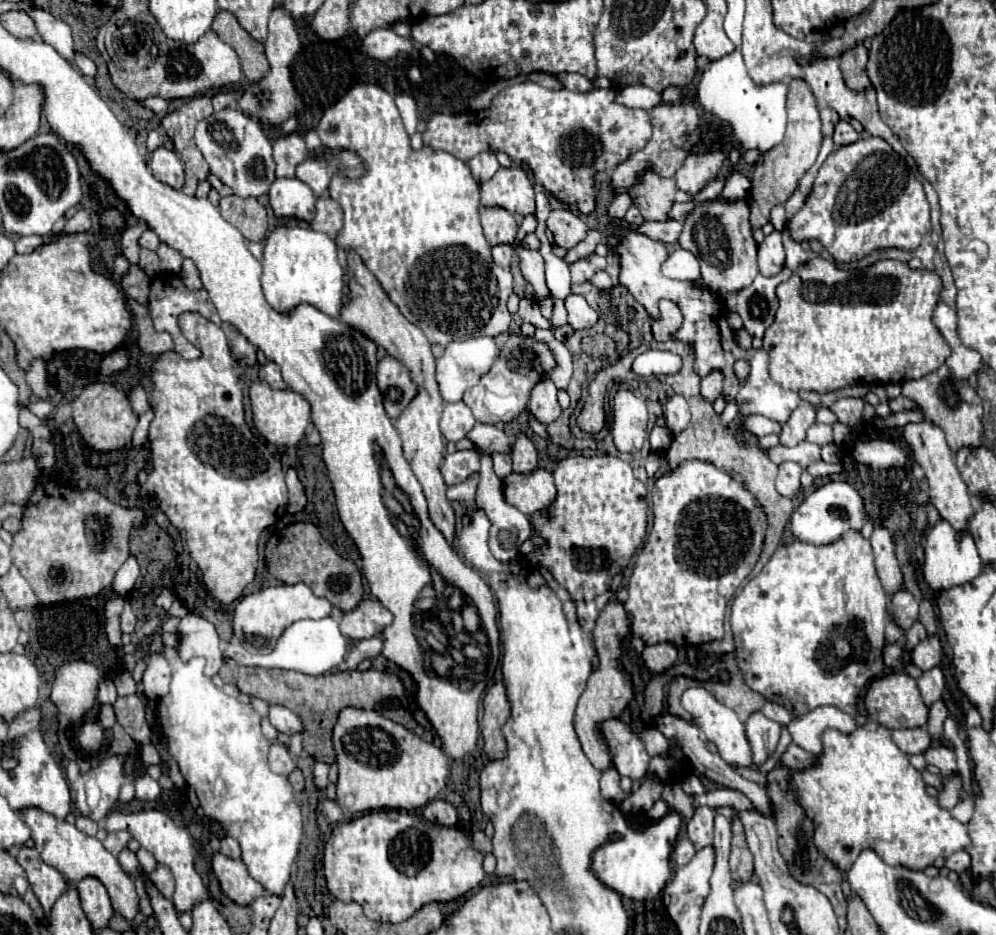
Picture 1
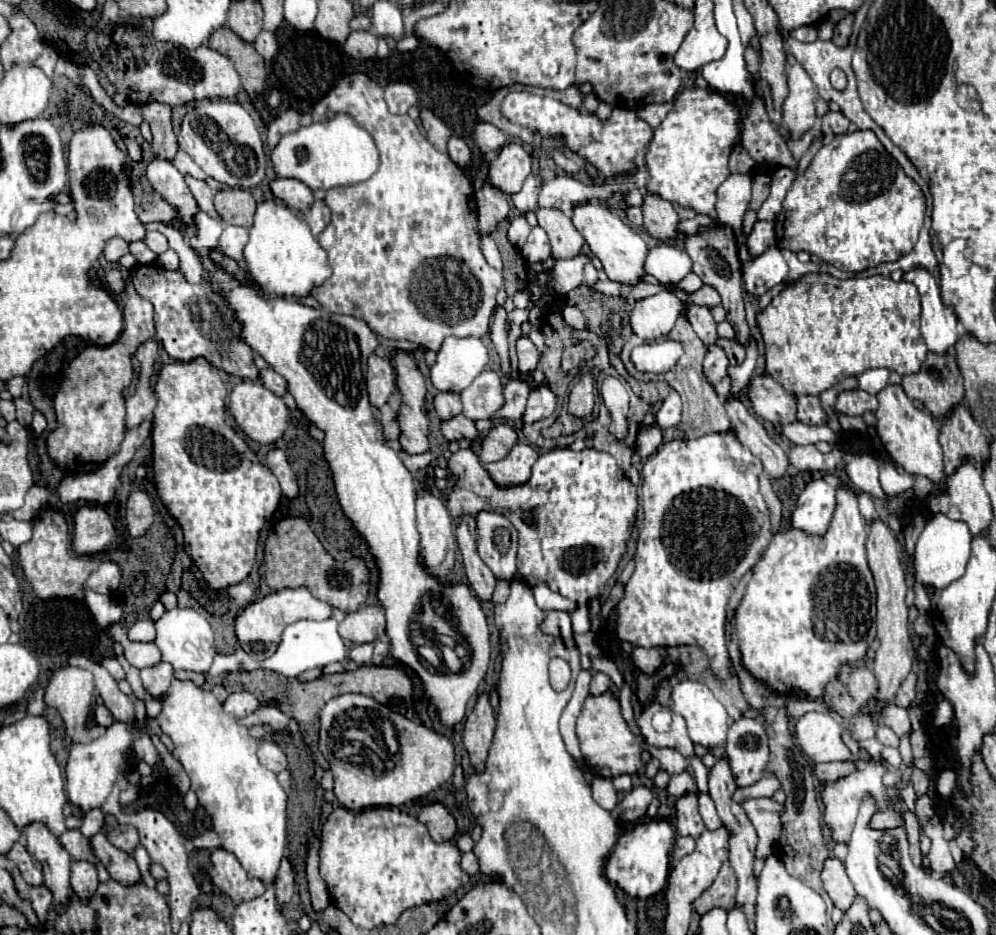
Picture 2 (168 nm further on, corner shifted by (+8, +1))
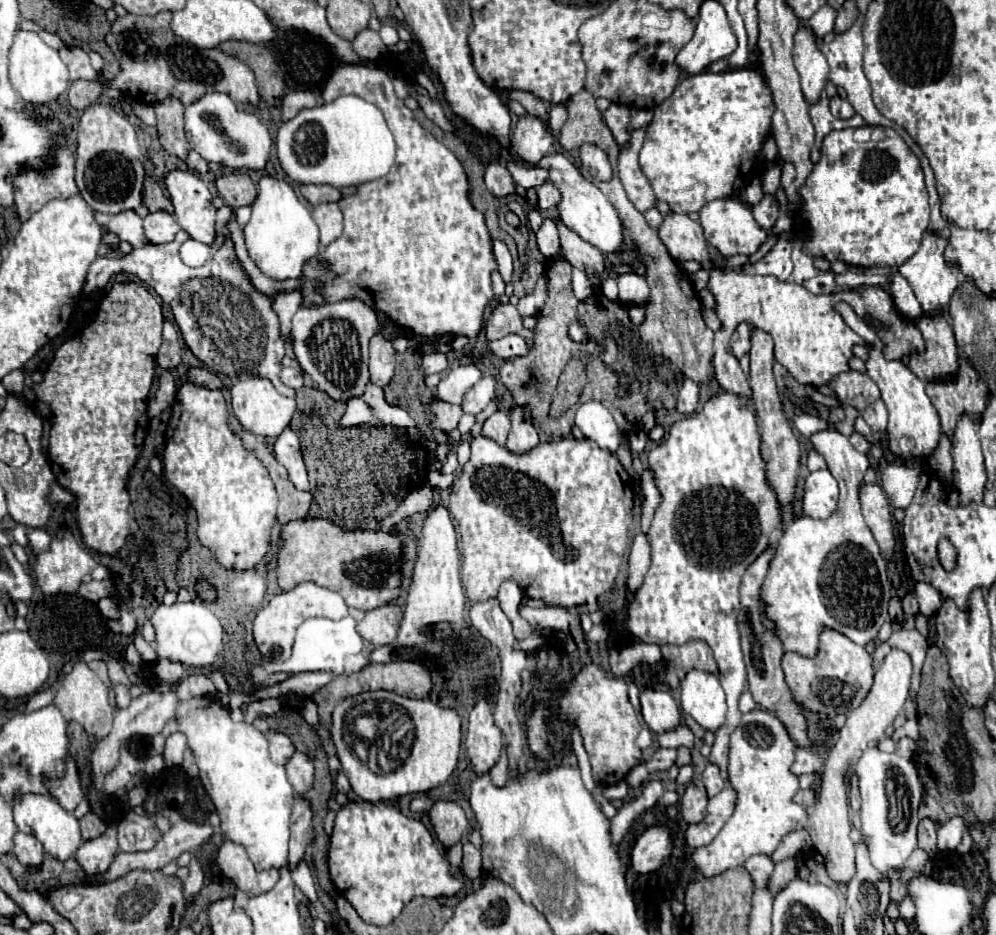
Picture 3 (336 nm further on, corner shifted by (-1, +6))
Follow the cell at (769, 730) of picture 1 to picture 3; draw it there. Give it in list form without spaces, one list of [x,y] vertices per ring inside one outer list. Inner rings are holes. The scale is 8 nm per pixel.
[[[761,708],[743,714],[741,724],[731,734],[729,752],[729,784],[737,790],[735,812],[709,846],[693,852],[693,862],[705,878],[741,866],[753,854],[771,854],[787,832],[805,826],[805,808],[791,800],[799,790],[797,776],[789,770],[793,758],[795,744],[775,714]]]

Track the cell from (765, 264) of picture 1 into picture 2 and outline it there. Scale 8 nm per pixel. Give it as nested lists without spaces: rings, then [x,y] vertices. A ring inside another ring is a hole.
[[[756,221],[748,239],[746,239],[746,245],[748,245],[748,251],[752,257],[764,253],[770,245],[776,243],[776,237],[774,237],[774,225],[768,223],[768,221]]]

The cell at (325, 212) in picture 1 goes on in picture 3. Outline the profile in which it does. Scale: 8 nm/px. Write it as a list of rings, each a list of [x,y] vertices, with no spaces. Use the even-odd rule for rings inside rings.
[[[337,202],[319,204],[313,208],[313,218],[321,230],[321,244],[327,246],[331,240],[339,238],[339,232],[343,230],[343,216],[337,206]]]

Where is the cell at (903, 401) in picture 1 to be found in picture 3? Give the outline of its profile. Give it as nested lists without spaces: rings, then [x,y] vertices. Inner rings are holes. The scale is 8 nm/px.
[[[855,370],[839,374],[831,382],[831,388],[835,390],[841,404],[849,404],[857,410],[863,410],[881,398],[877,384],[867,374]]]

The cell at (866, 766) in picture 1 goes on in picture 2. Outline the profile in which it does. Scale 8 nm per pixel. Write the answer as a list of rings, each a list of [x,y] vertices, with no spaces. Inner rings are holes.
[[[866,739],[866,741],[860,741],[860,747],[872,757],[872,761],[866,763],[862,769],[854,771],[850,777],[844,777],[844,779],[840,779],[840,781],[836,781],[836,783],[828,783],[828,785],[824,787],[824,791],[822,791],[822,801],[824,801],[824,805],[826,805],[824,821],[828,823],[828,827],[830,827],[830,831],[832,831],[832,839],[838,841],[838,843],[840,843],[840,841],[848,843],[850,833],[852,833],[852,827],[854,827],[854,821],[856,821],[858,807],[860,807],[862,797],[864,797],[866,793],[872,793],[872,795],[876,797],[876,801],[880,801],[880,807],[882,807],[882,811],[876,813],[874,819],[872,819],[872,823],[870,823],[874,829],[890,829],[890,827],[896,827],[896,825],[902,823],[902,817],[896,815],[896,813],[888,807],[888,801],[890,801],[890,799],[898,799],[898,793],[892,791],[892,789],[886,789],[886,787],[882,785],[882,775],[886,773],[886,767],[884,767],[882,763],[878,763],[878,761],[882,761],[882,755],[880,755],[882,743],[880,743],[878,739]]]

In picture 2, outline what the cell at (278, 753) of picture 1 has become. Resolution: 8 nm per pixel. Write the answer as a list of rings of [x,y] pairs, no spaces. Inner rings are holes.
[[[262,739],[260,741],[258,759],[266,769],[270,769],[274,773],[280,773],[280,771],[286,769],[286,755],[272,739]]]

